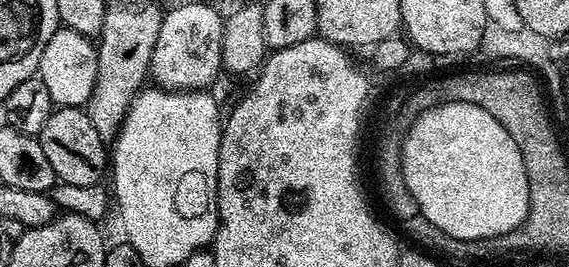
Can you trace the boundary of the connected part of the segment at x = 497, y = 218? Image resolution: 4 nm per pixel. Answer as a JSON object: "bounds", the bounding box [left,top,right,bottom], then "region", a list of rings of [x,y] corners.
{"bounds":[402,102,530,241],"region":[[[448,102],[415,116],[410,123],[409,131],[406,132],[406,138],[402,141],[402,174],[408,191],[412,191],[412,199],[416,199],[420,216],[428,219],[428,223],[440,227],[440,231],[461,241],[489,241],[495,237],[502,237],[504,234],[512,232],[513,229],[521,227],[530,210],[530,184],[520,147],[488,111],[480,106],[473,106],[472,103]]]}

